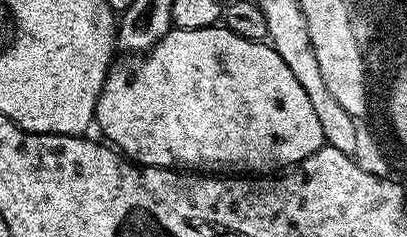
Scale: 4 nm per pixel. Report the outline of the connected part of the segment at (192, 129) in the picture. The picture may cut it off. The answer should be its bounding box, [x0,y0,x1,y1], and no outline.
[95,27,325,175]

